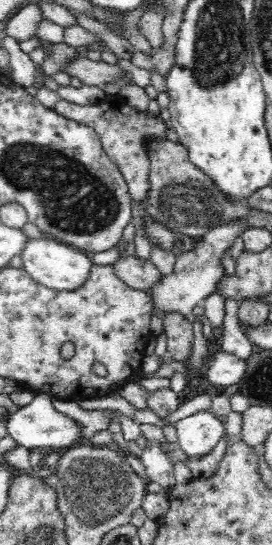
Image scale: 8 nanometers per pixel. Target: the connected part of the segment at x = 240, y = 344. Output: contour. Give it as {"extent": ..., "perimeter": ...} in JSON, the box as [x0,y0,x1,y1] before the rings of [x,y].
{"extent":[215,298,255,360],"perimeter":[[[233,298],[225,300],[226,314],[221,330],[218,331],[219,338],[215,341],[215,344],[224,352],[246,360],[251,355],[255,345],[244,334],[240,326],[238,316],[239,306],[240,302],[233,300]]]}

